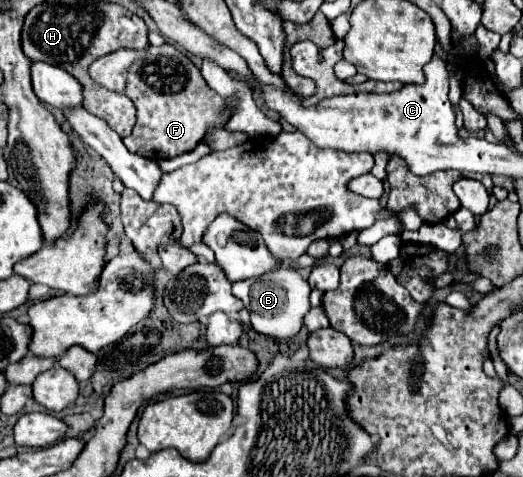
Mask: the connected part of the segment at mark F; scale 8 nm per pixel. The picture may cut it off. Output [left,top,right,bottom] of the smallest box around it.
[88,44,230,160]

